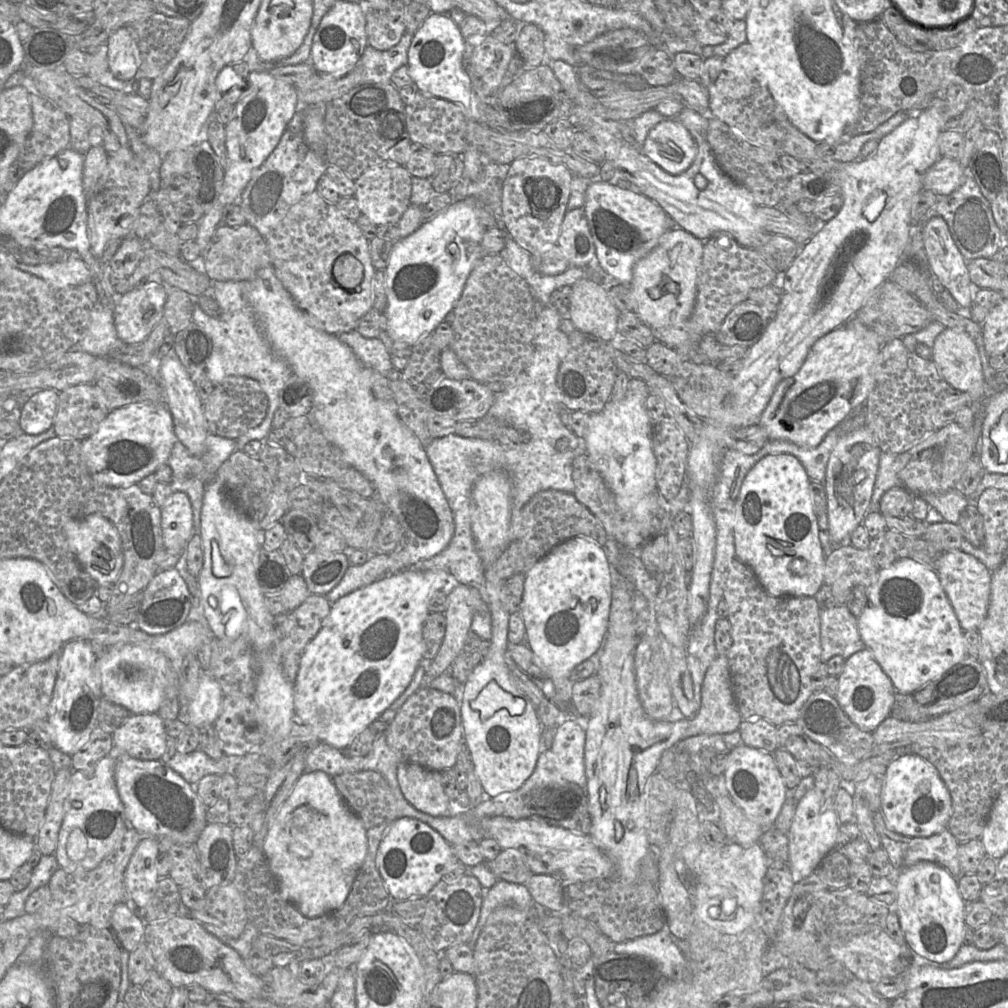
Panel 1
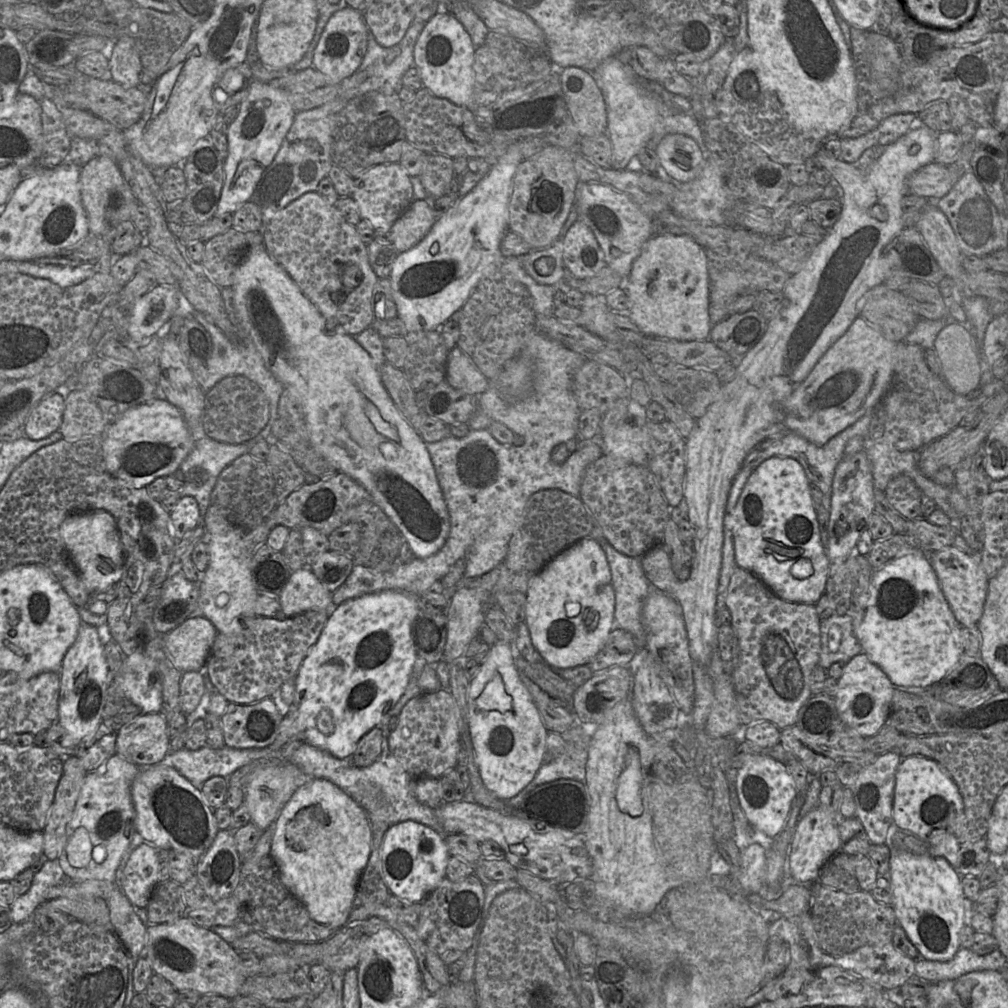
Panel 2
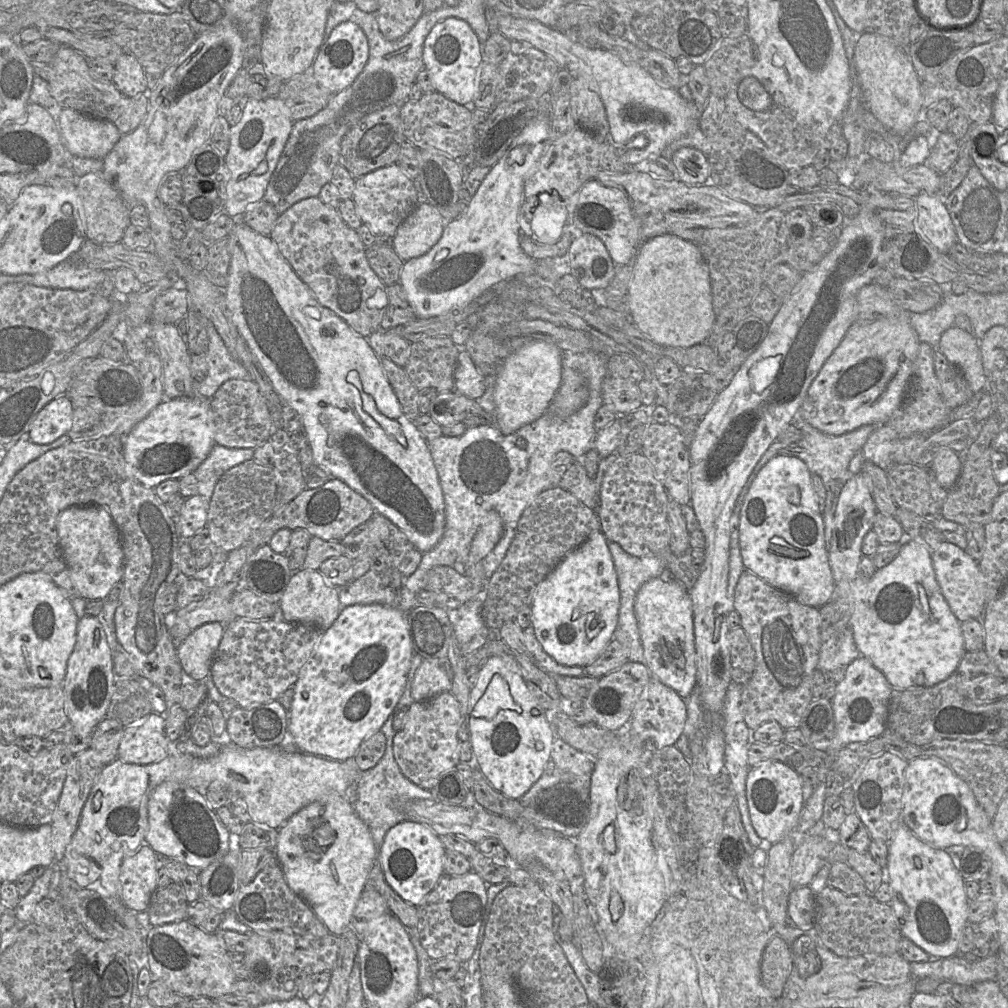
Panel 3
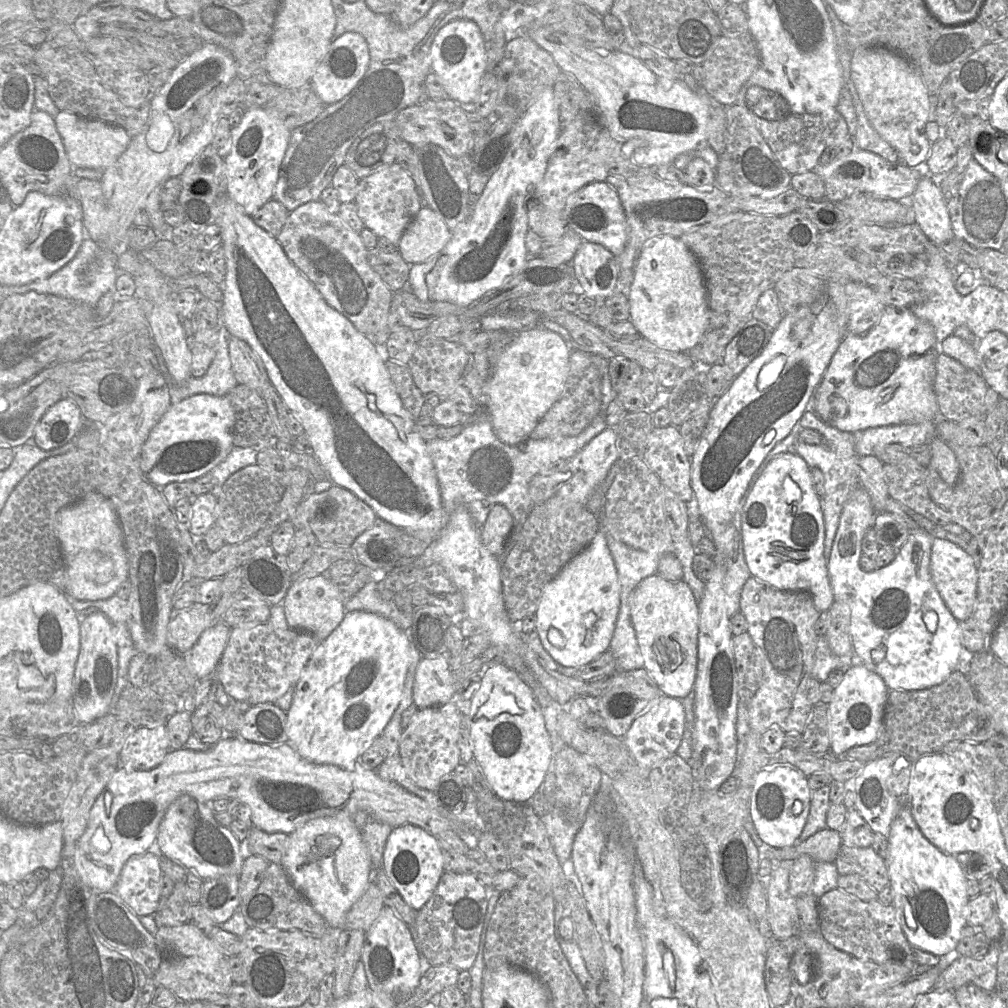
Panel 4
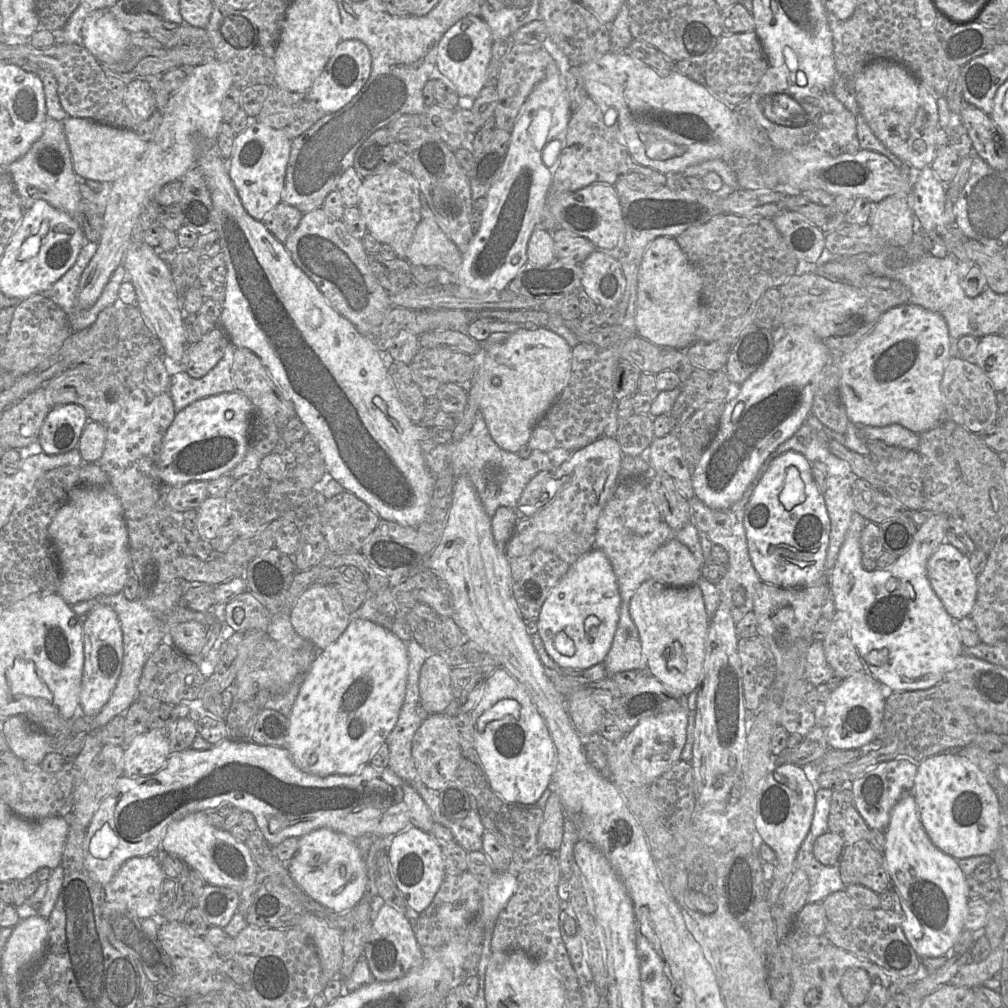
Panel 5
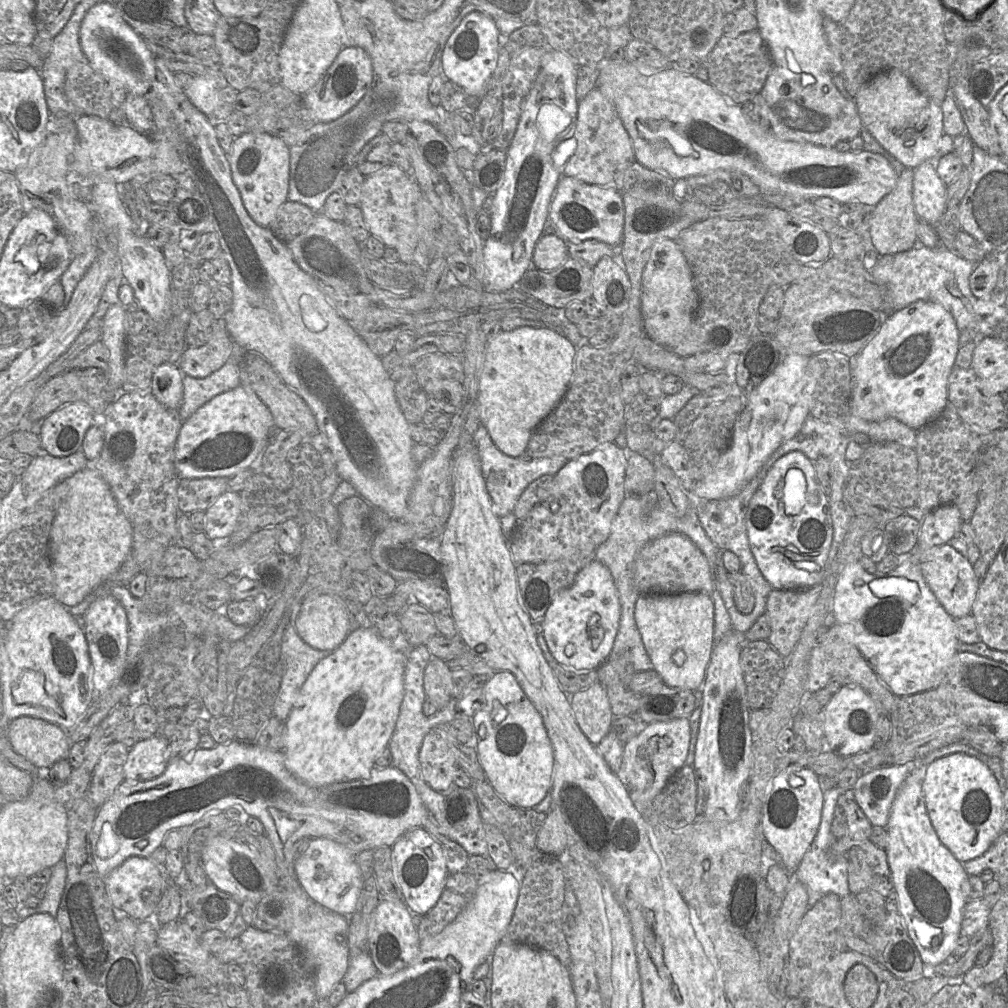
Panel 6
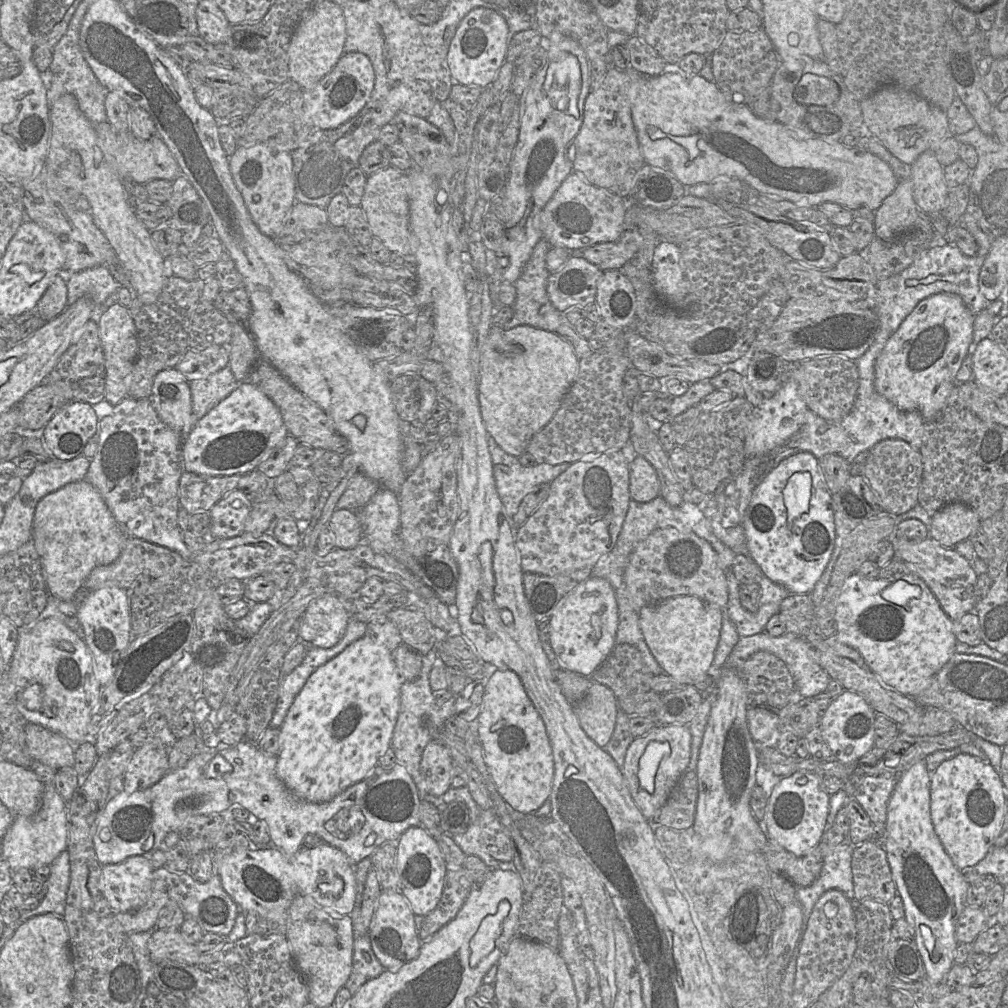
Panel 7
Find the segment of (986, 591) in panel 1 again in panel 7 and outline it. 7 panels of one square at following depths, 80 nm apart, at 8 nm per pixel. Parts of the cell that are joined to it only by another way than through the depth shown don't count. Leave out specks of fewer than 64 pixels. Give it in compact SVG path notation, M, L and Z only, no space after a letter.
M893 536L890 541L894 549L894 558L899 560L908 572L916 575L925 583L944 613L952 621L974 611L977 575L972 565L954 548L946 548L929 536L920 541Z

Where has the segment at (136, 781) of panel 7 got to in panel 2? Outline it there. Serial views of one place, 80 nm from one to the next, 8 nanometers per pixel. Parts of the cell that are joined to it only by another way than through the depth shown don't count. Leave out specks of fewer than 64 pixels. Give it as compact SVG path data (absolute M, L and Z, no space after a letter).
M145 713L118 731L116 754L140 767L148 767L165 759L169 741L164 717L160 713Z

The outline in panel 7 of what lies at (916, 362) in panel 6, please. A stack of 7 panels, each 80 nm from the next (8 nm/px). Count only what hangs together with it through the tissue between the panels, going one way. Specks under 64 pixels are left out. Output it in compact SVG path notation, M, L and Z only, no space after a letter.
M937 293L921 300L890 336L875 363L876 391L903 411L918 411L925 420L936 416L957 385L956 374L969 353L973 340L974 314L962 298L951 293Z

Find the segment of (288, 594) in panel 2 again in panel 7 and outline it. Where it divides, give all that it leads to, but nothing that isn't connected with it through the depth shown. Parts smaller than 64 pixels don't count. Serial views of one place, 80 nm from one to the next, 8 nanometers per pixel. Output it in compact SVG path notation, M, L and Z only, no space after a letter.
M325 593L313 600L298 623L300 641L308 646L331 648L345 633L349 614L338 595Z

